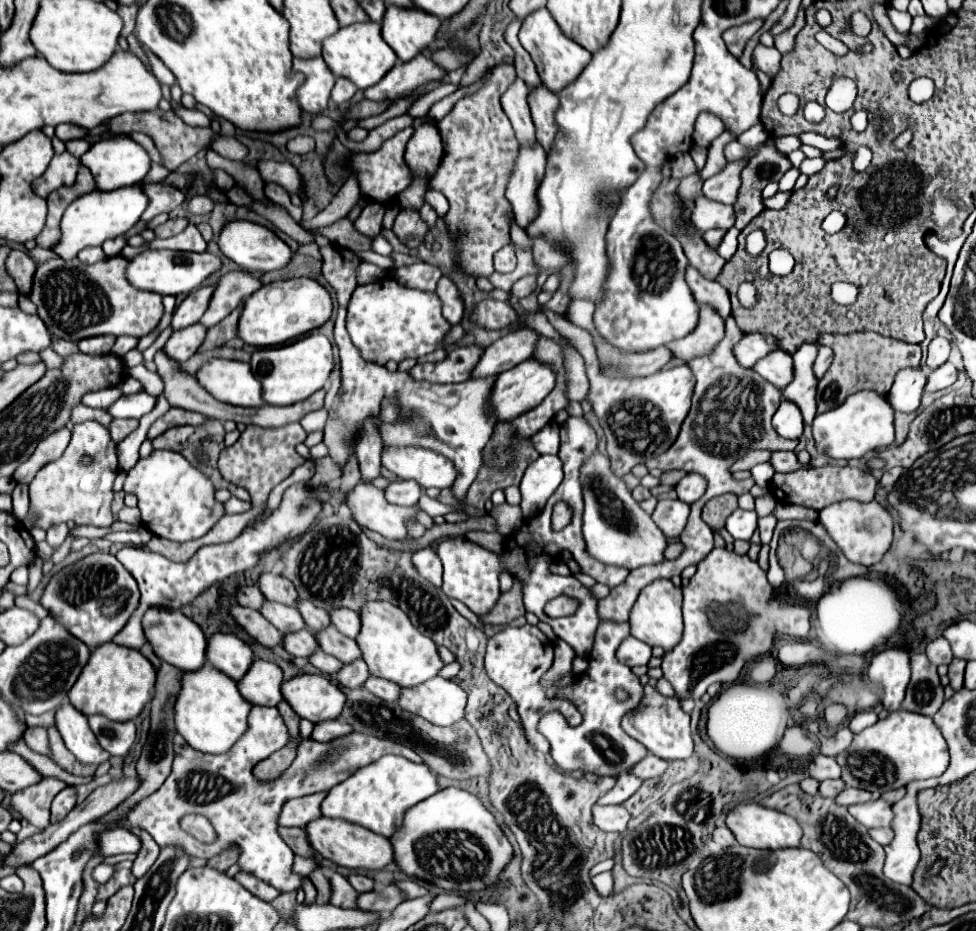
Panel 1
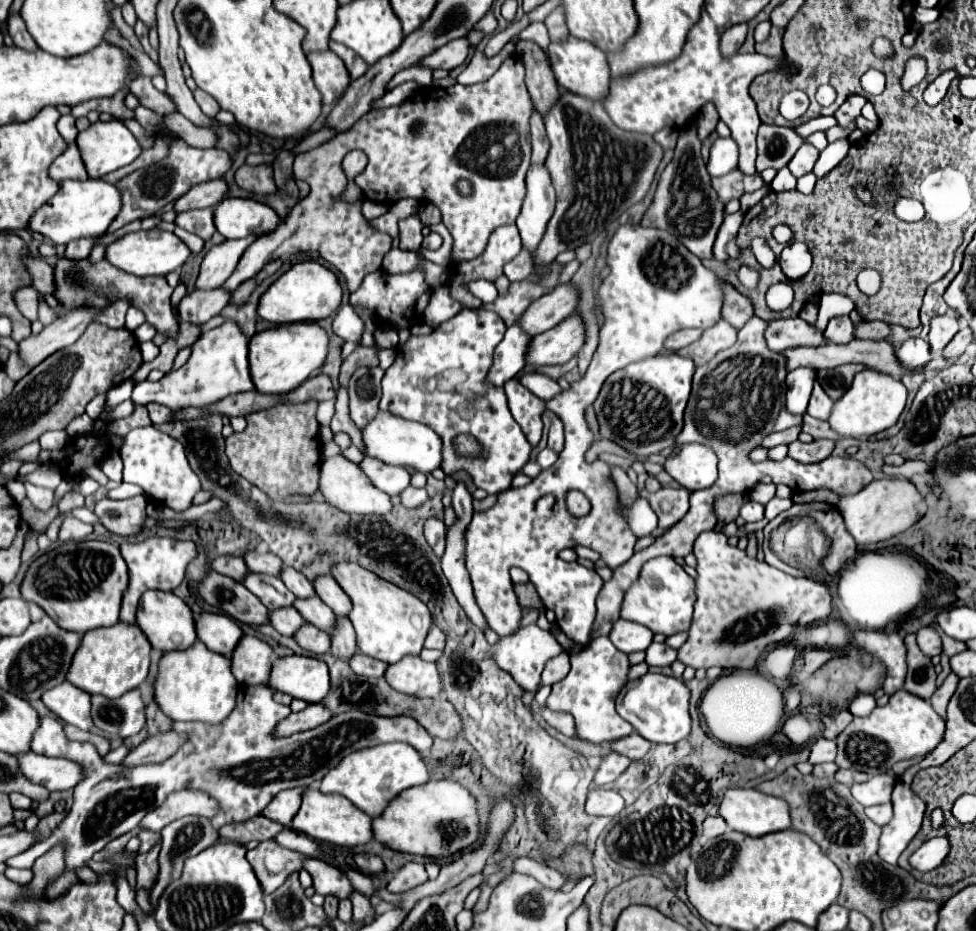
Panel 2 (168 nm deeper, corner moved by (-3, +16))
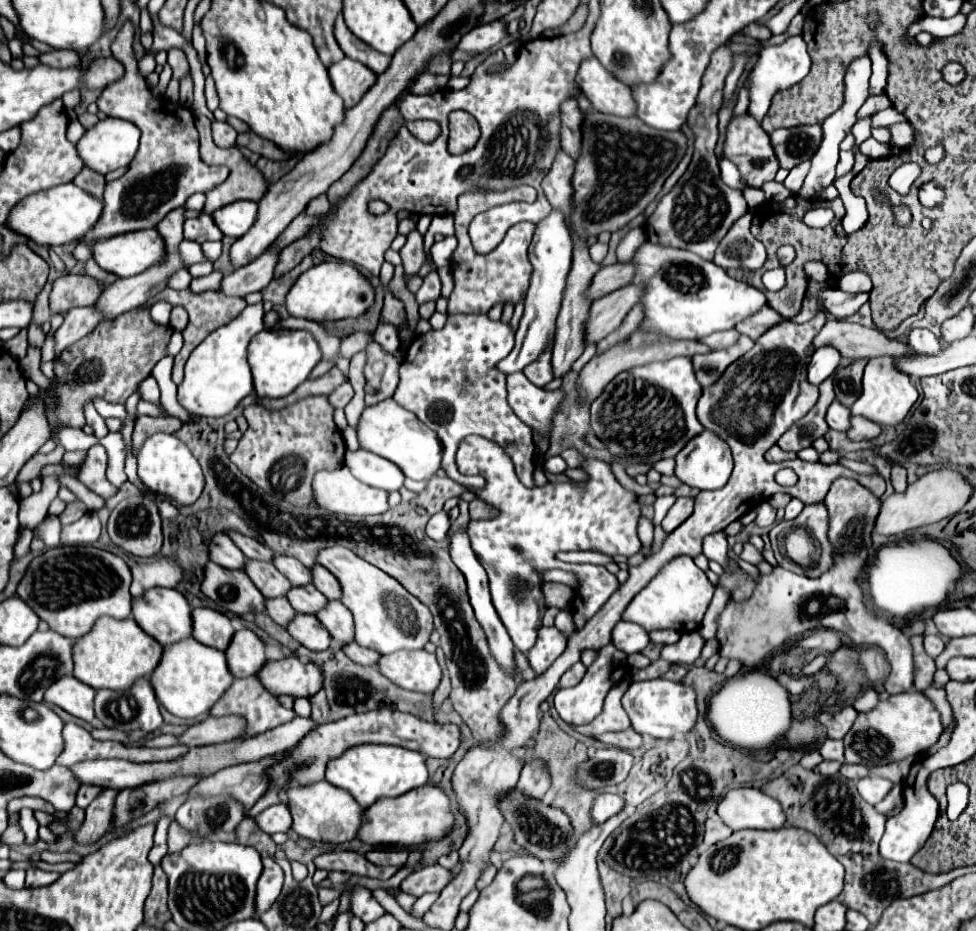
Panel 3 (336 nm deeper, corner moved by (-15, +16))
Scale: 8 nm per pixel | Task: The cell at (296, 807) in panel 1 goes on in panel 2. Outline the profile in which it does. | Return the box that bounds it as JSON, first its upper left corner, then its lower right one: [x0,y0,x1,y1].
[261,788,303,826]

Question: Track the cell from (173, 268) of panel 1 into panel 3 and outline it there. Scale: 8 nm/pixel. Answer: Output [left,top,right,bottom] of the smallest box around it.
[93,228,167,278]

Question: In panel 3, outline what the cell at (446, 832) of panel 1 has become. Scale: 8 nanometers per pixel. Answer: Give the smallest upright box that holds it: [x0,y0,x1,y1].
[359,784,455,848]

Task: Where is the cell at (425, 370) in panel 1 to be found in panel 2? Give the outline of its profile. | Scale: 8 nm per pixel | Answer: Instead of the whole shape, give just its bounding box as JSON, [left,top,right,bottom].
[379,308,531,494]

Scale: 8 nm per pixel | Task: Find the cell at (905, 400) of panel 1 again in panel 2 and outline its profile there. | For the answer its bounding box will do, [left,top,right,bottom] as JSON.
[897,338,931,368]

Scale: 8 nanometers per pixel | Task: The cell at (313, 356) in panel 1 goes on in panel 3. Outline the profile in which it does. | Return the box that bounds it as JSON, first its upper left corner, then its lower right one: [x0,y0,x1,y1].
[249,330,321,398]

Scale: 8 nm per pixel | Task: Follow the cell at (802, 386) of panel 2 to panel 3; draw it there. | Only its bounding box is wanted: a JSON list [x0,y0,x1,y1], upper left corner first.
[807,346,841,386]

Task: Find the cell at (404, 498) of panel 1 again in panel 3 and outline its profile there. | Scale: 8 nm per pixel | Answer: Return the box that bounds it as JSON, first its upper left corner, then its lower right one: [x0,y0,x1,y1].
[345,450,405,492]

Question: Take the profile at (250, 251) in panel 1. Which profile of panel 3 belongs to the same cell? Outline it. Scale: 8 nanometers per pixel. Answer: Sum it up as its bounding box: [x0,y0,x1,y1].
[213,200,259,238]

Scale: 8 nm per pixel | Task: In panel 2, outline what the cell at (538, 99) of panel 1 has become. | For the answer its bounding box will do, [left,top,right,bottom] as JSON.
[537,92,663,262]

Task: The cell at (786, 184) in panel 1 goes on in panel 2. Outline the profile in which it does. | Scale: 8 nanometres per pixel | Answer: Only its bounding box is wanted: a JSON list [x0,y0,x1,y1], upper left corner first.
[789,144,819,178]

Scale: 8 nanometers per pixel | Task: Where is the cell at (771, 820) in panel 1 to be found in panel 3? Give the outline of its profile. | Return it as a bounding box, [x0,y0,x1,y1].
[717,788,787,830]

